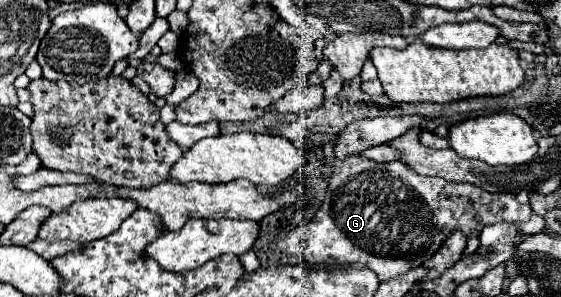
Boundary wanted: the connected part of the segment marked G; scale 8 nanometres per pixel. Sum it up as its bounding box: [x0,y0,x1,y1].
[287,143,531,281]

